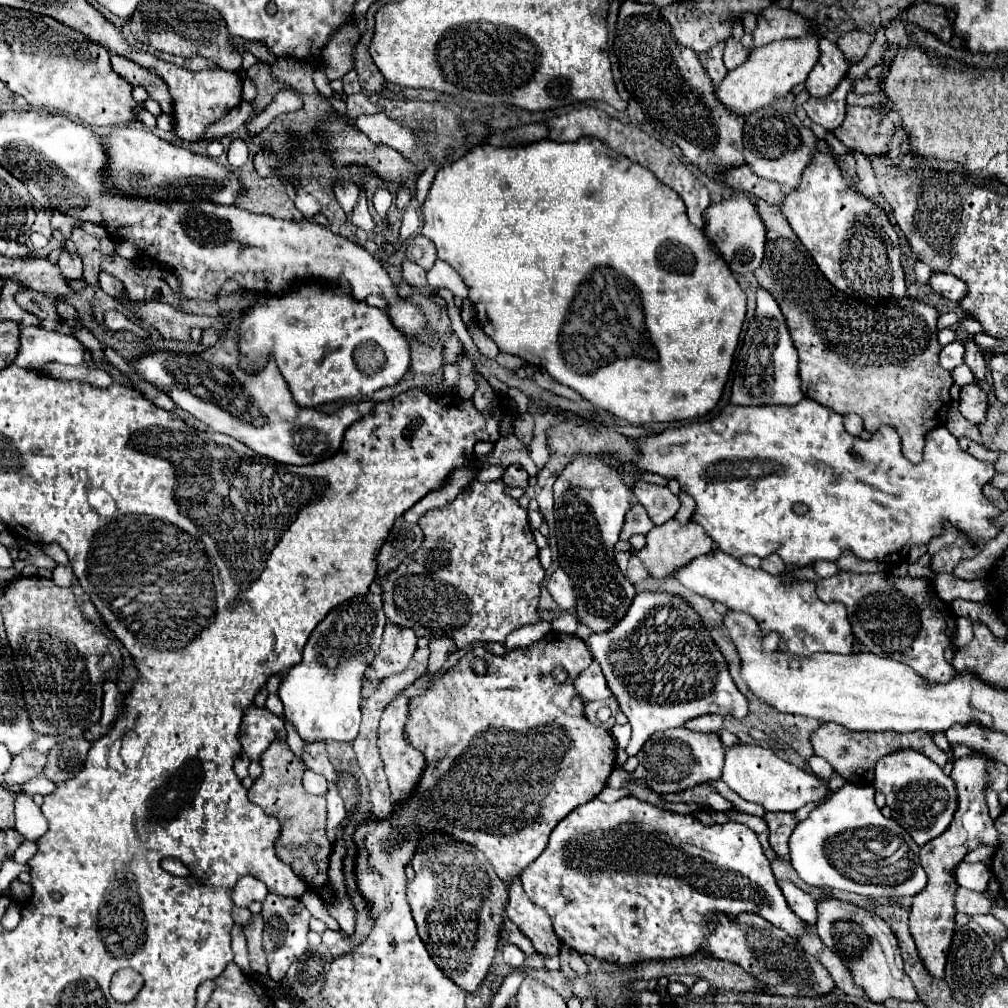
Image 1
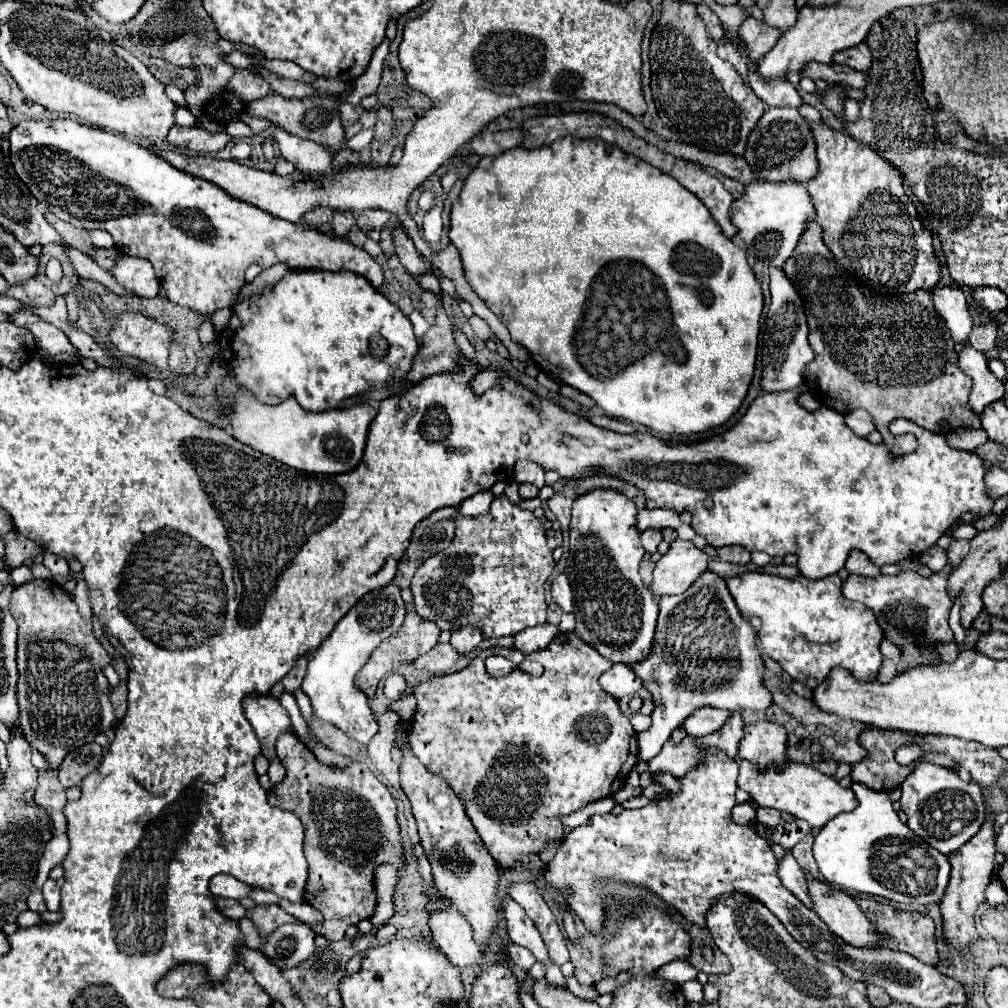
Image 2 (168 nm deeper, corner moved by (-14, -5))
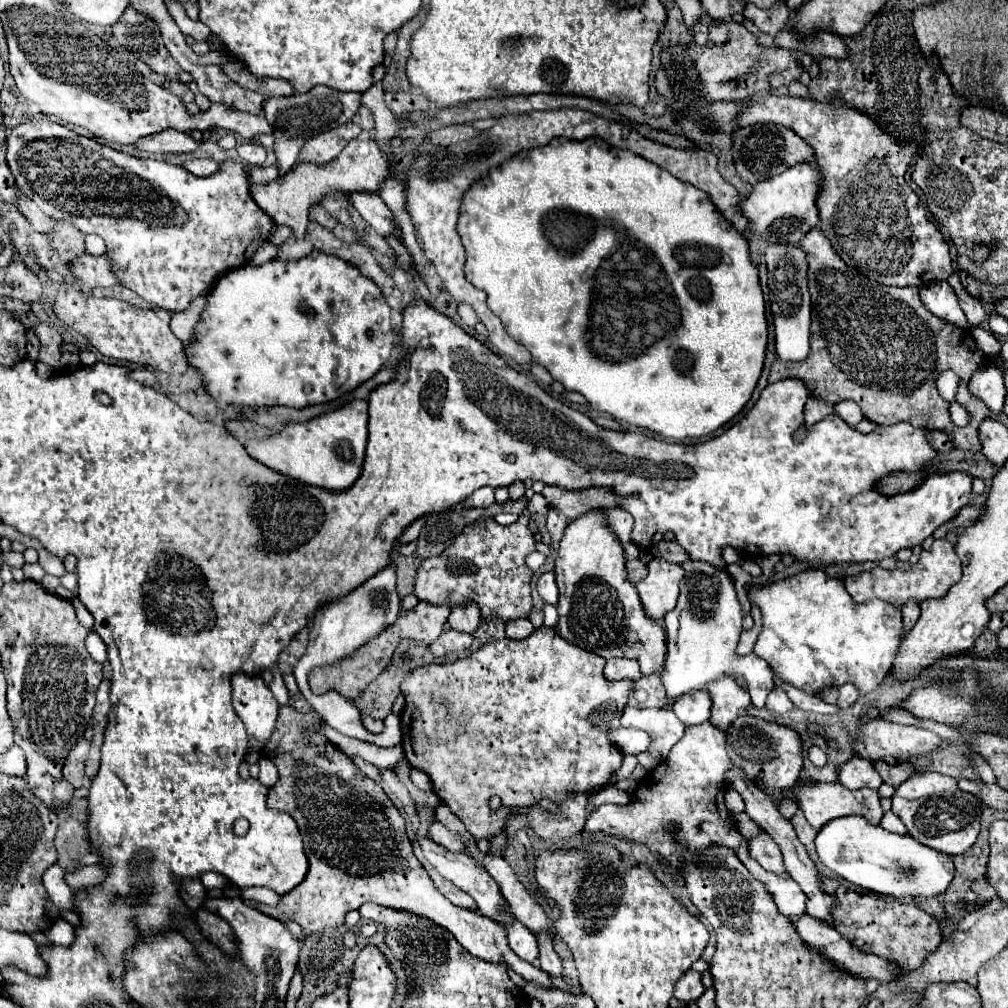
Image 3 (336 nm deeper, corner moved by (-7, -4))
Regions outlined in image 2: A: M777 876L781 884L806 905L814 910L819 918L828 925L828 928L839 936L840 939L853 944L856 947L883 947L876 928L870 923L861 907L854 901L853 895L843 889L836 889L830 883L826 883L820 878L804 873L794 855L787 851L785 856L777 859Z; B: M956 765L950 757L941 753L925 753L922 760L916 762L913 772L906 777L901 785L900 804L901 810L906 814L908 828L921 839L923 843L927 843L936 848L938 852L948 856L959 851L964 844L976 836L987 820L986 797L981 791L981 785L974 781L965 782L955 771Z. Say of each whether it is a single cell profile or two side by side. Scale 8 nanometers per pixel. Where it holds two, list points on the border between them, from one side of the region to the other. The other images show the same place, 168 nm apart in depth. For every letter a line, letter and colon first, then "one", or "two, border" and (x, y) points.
A: two, border (805, 873), (804, 879), (807, 885), (811, 908)
B: two, border (922, 760), (938, 765), (954, 769)

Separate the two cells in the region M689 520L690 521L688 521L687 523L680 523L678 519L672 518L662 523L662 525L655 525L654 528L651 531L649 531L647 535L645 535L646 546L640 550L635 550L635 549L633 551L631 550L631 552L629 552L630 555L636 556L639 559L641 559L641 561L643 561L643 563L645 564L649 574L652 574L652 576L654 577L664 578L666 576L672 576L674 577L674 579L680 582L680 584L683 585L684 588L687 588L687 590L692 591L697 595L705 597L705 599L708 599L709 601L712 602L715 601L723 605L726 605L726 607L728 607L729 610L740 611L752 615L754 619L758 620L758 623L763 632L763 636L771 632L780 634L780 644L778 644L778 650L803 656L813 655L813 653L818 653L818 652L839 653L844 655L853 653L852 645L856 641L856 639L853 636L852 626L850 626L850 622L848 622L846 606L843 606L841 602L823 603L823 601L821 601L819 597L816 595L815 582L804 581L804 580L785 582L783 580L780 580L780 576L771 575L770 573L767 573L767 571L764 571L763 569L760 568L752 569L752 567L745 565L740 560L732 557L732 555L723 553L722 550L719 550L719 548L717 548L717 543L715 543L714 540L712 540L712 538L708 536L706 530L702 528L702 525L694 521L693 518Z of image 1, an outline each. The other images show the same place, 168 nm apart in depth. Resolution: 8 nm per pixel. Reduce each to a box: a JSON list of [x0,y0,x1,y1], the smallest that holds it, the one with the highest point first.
[[630,519,717,578],[671,548,856,656]]

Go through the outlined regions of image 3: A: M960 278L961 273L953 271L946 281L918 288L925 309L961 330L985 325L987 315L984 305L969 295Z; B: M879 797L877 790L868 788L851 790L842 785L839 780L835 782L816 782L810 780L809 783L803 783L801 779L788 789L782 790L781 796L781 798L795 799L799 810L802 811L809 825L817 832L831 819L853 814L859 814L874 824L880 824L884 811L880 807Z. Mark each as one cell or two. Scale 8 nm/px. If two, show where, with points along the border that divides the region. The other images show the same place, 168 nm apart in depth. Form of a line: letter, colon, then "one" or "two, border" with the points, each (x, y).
A: two, border (947, 280), (958, 303), (970, 326)
B: one

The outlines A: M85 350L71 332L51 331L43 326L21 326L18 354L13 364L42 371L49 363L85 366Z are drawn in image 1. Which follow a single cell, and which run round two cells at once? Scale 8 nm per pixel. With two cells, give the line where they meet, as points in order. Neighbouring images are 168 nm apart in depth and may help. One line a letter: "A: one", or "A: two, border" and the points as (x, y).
A: one

